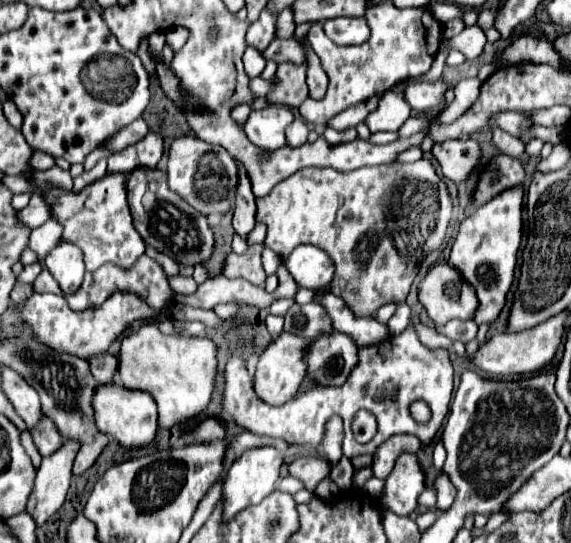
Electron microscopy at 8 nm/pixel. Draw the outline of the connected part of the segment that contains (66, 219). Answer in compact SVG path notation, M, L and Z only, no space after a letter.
M106 173L102 179L86 185L78 193L54 187L34 191L40 191L44 201L52 207L52 217L56 217L64 227L60 241L78 245L82 249L84 263L90 273L106 263L114 263L120 269L132 269L144 253L144 241L132 225L130 207L126 203L124 173Z

